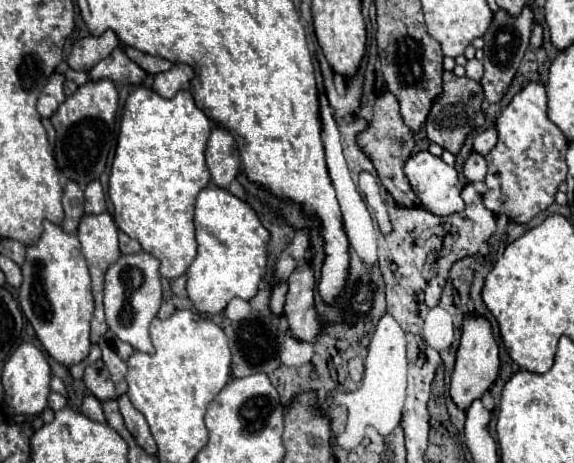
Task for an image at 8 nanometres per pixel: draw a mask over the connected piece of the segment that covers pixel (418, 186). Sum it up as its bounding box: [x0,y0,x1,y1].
[404,151,464,217]

